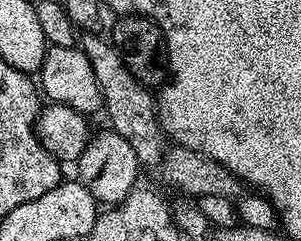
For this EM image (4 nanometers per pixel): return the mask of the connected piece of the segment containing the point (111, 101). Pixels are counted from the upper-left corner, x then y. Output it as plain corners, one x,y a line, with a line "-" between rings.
87,33
80,38
79,48
91,59
91,71
95,71
95,79
99,82
99,91
103,102
103,113
109,116
108,124
127,143
131,143
131,151
135,151
138,162
142,166
160,166
167,152
165,130
161,128
161,120
157,117
157,102
154,94
146,86
141,85
131,71
123,63
119,51
112,40
101,38
97,33

